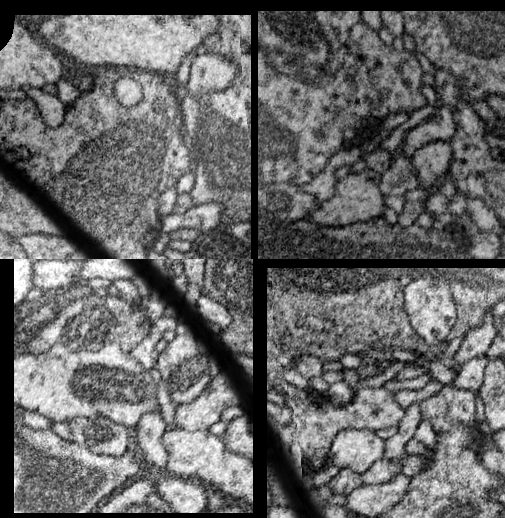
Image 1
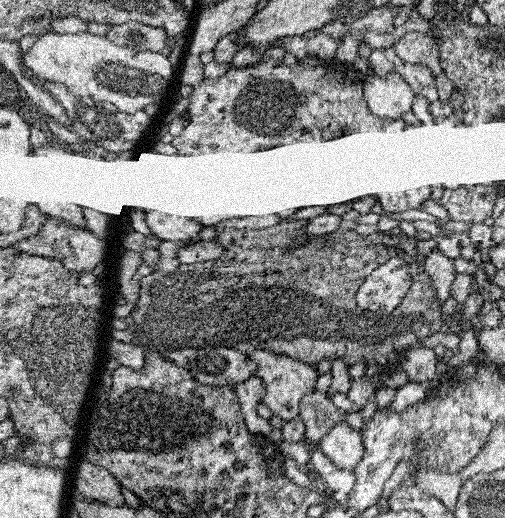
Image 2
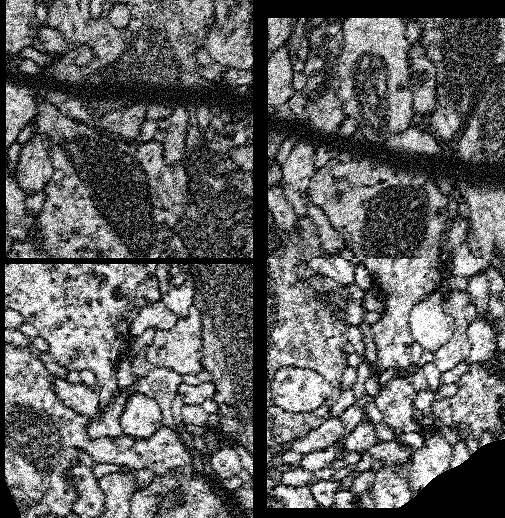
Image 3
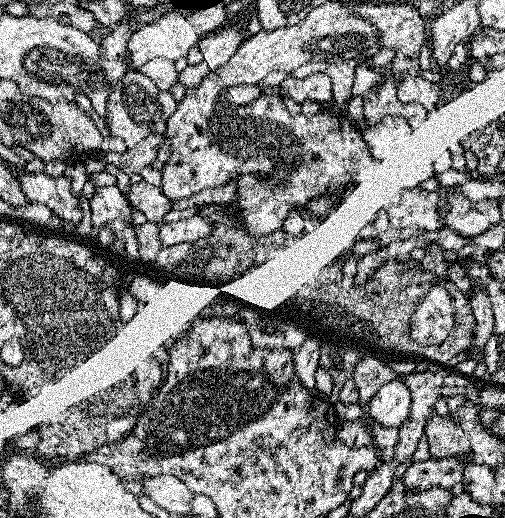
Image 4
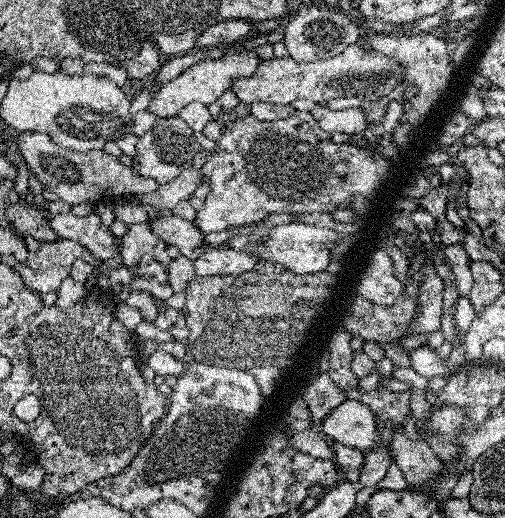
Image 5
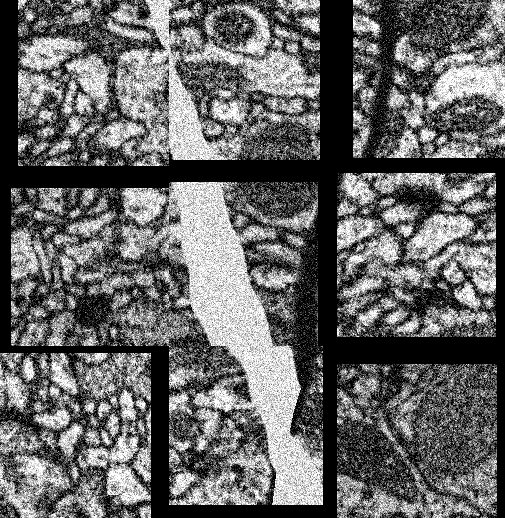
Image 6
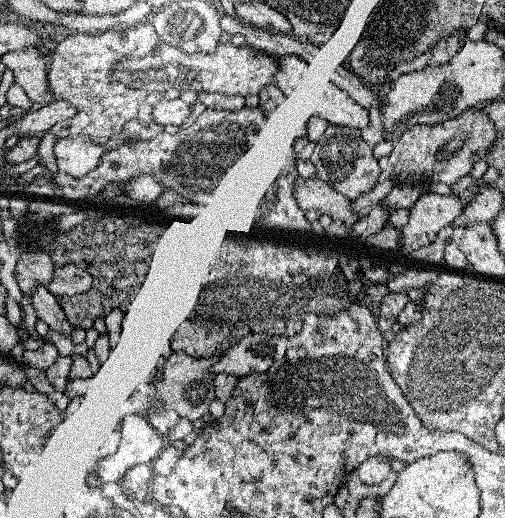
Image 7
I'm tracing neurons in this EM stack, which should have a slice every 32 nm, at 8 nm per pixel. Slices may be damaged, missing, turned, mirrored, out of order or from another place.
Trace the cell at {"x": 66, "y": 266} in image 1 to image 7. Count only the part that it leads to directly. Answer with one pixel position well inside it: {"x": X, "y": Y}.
{"x": 488, "y": 202}

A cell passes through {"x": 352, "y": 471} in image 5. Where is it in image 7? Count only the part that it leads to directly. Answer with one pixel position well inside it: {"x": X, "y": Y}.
{"x": 136, "y": 484}

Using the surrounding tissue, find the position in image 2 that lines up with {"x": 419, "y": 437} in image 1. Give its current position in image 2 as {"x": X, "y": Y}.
{"x": 442, "y": 119}

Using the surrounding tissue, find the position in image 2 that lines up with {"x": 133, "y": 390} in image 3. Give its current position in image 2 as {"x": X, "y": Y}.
{"x": 316, "y": 447}

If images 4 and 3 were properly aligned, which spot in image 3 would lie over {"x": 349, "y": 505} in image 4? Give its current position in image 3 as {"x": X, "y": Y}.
{"x": 57, "y": 371}

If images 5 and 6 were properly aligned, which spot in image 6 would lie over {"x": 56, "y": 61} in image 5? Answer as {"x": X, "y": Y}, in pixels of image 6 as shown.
{"x": 499, "y": 52}

